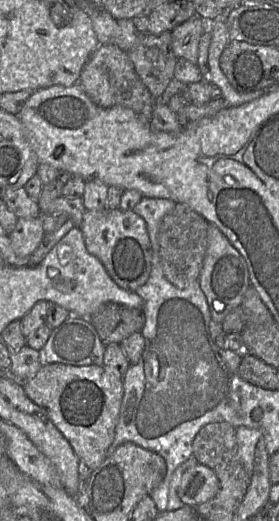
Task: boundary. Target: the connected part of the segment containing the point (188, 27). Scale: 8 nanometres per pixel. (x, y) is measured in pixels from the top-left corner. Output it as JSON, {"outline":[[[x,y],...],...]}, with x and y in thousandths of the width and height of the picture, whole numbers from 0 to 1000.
{"outline":[[[703,31],[631,50],[613,60],[616,92],[634,113],[652,111],[706,123],[713,81],[742,50],[742,42]]]}

